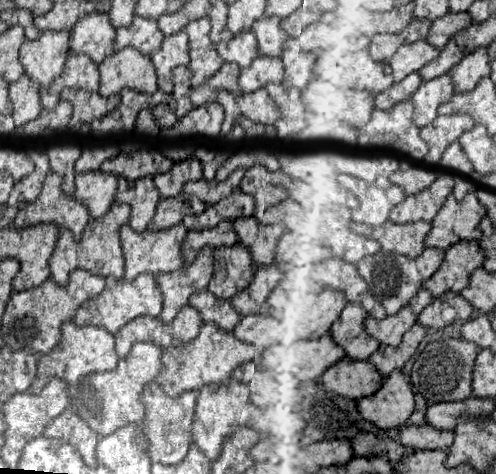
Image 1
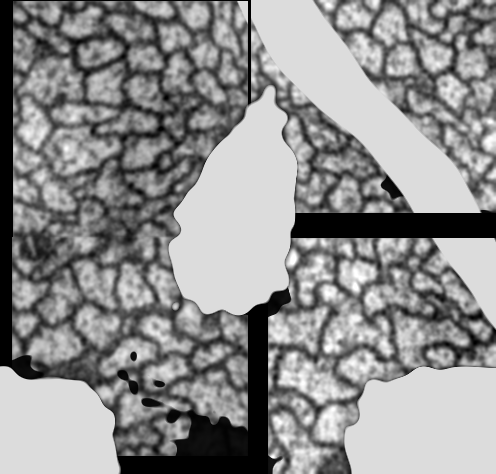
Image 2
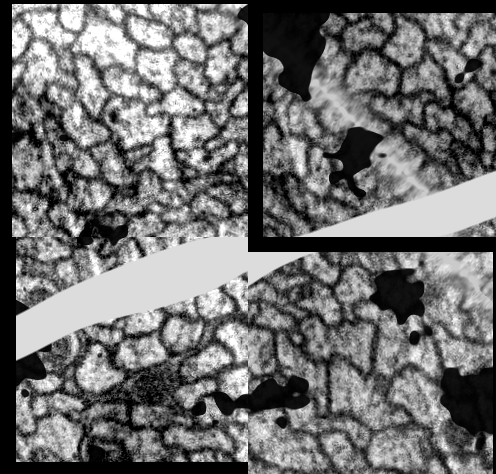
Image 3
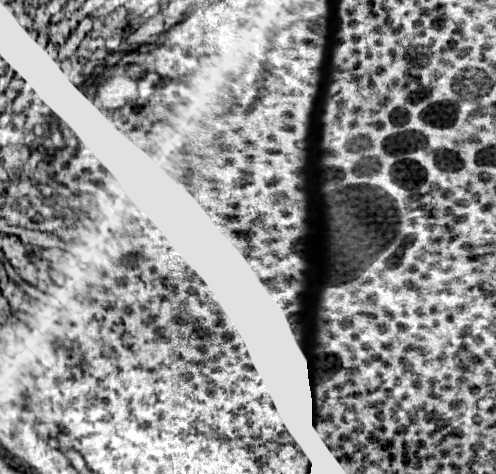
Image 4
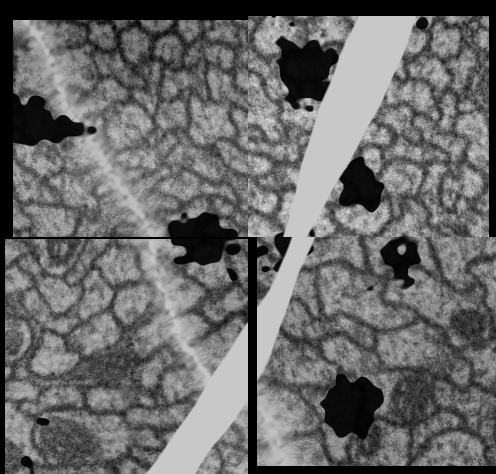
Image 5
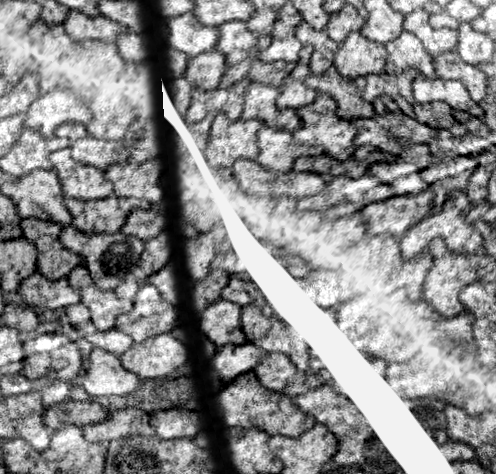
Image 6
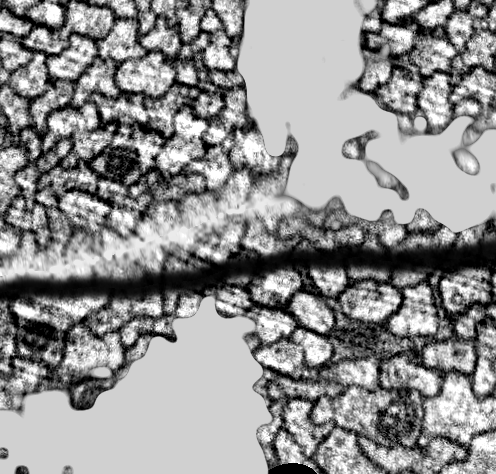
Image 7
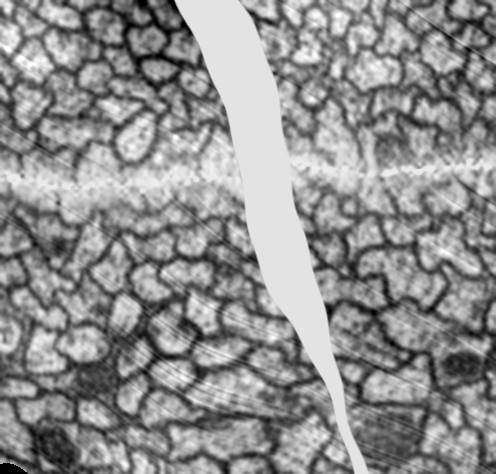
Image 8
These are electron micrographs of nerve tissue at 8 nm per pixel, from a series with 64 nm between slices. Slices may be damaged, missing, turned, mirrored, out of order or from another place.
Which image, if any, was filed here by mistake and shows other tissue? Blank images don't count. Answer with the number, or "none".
4

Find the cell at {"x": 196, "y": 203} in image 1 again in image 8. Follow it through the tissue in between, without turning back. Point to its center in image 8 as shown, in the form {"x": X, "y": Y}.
{"x": 331, "y": 249}

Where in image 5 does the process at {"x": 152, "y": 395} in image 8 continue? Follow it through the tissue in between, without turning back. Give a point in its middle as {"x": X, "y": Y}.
{"x": 177, "y": 385}

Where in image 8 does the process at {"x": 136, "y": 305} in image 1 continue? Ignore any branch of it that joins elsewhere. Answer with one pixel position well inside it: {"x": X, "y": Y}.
{"x": 349, "y": 333}

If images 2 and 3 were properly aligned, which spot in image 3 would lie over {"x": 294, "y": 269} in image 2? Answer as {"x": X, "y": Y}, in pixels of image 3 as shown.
{"x": 336, "y": 285}

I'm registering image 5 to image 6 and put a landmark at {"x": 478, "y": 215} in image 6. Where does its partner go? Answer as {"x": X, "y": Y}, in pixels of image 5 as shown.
{"x": 438, "y": 217}

